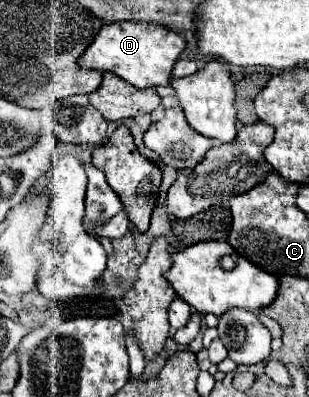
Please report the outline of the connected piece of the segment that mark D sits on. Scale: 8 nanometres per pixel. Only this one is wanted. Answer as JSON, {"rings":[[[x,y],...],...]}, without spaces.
{"rings":[[[113,21],[113,23],[105,23],[99,29],[99,35],[95,35],[93,43],[79,57],[79,67],[111,71],[111,73],[119,75],[121,79],[127,79],[127,83],[131,83],[135,87],[147,89],[147,87],[157,87],[157,85],[169,83],[171,69],[183,49],[185,49],[185,39],[181,35],[165,29],[163,25]]]}

